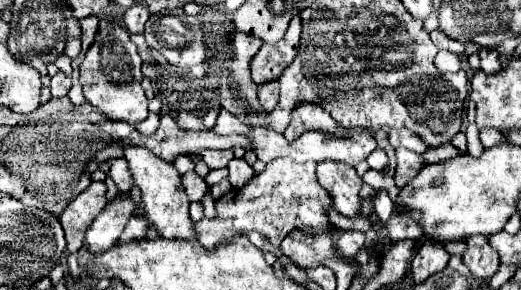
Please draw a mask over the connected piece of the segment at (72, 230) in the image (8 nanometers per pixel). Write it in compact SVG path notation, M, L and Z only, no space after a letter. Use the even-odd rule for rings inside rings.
M92 182L82 194L78 194L68 208L58 216L60 224L66 232L68 252L78 252L84 242L84 232L92 224L92 220L104 210L106 200L106 184Z

